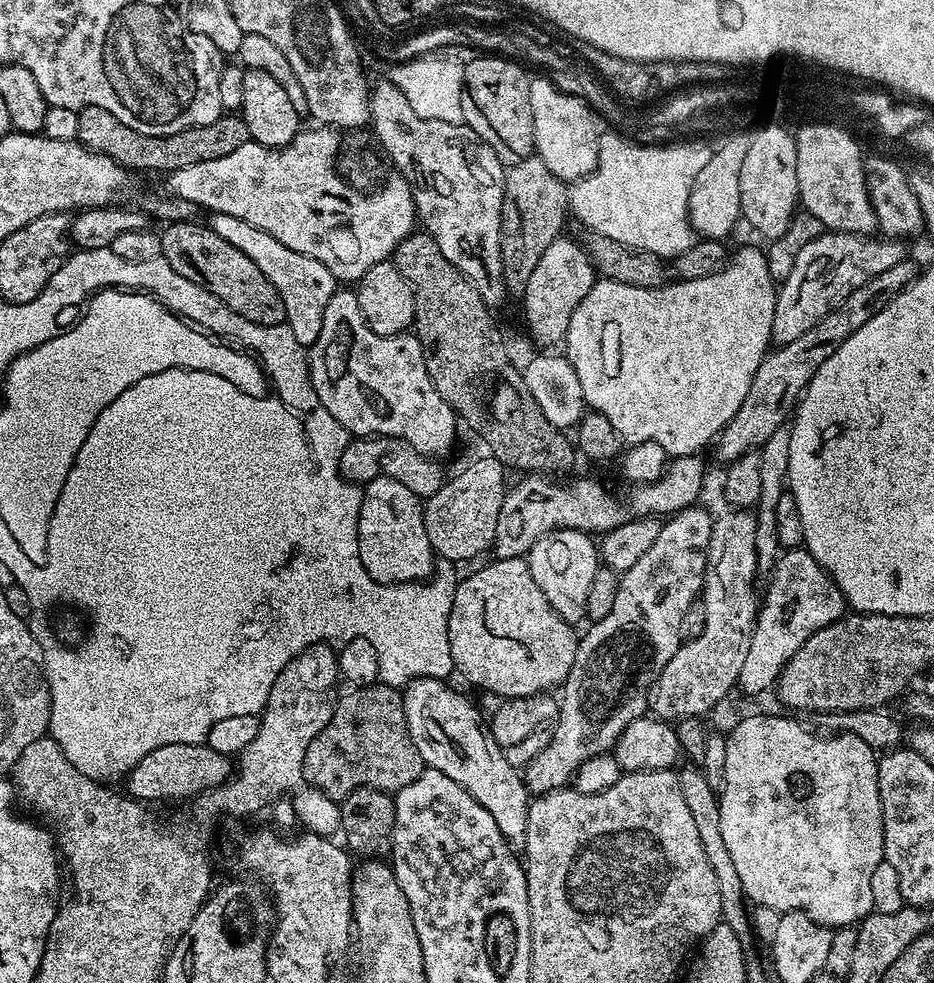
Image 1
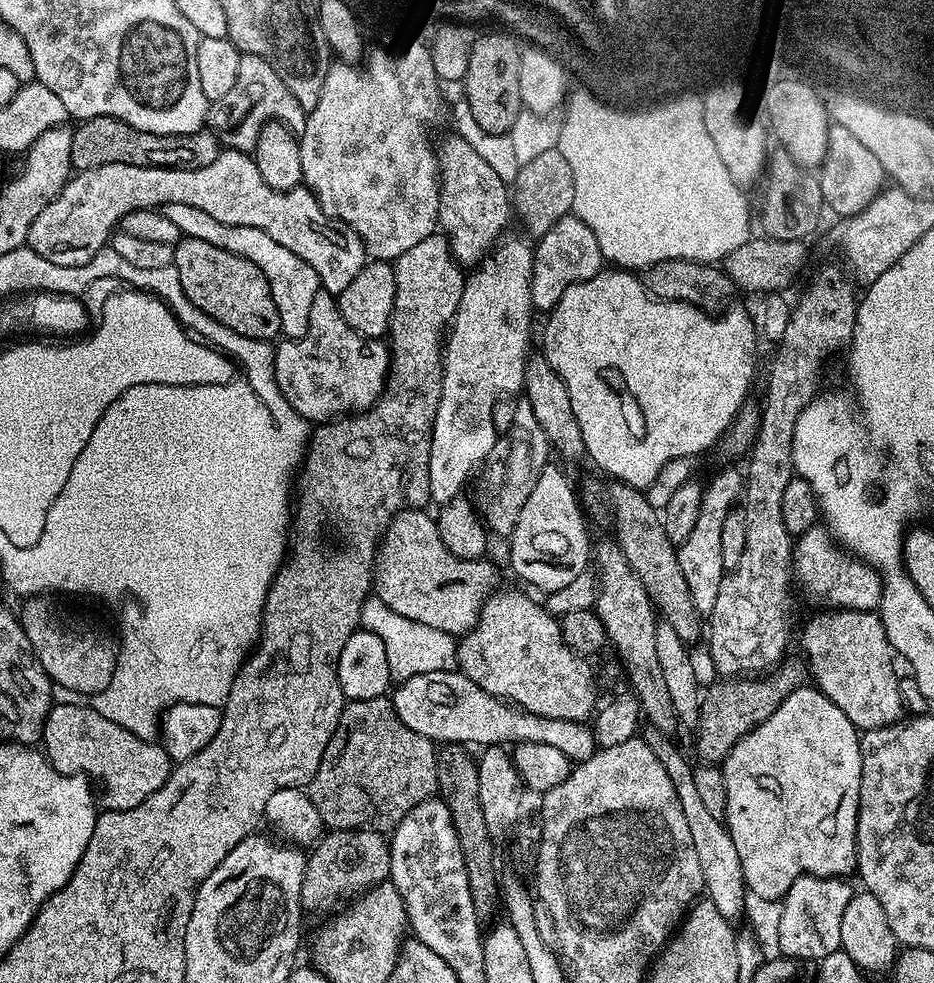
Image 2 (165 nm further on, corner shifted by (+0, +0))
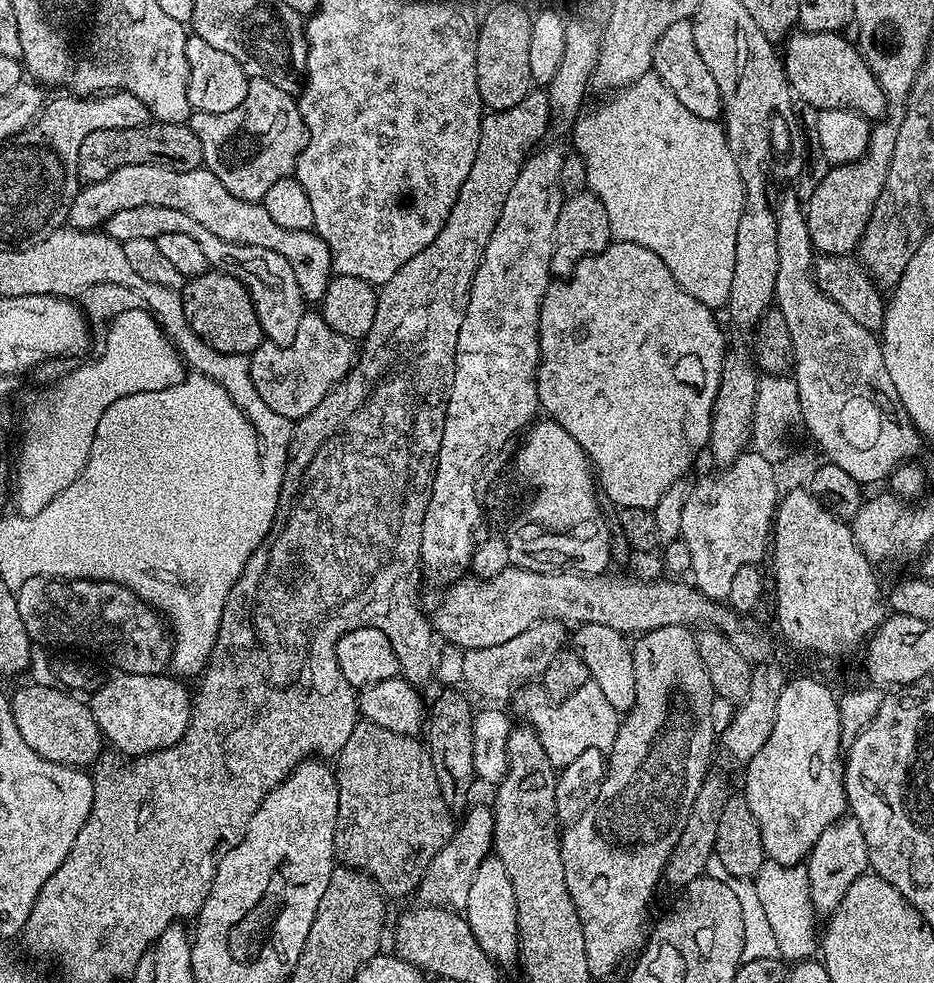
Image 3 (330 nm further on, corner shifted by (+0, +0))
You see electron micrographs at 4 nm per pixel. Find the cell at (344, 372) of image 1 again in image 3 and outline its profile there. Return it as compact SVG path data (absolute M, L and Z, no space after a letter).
M308 310L305 311L302 323L298 325L298 334L294 337L294 342L290 342L290 346L278 346L265 342L259 344L250 353L250 378L254 382L254 390L258 390L262 402L266 402L266 406L270 406L270 410L295 422L306 414L310 414L314 410L314 406L318 406L318 402L322 402L322 398L326 398L328 391L352 369L357 359L357 345L353 341L347 340L342 334L338 334L338 330L330 330L330 326L326 326L319 311Z

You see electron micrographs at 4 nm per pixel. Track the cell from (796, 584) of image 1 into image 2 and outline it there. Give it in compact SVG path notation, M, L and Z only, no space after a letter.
M817 526L806 530L792 549L794 580L816 604L829 609L856 608L860 612L876 612L884 593L884 581L879 572L863 560L849 554L834 543L834 537L827 527Z

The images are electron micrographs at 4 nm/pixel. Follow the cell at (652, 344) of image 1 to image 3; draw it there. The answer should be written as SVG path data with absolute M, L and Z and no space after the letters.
M616 240L609 243L600 252L593 252L576 263L571 276L557 279L549 283L540 307L540 364L536 367L536 385L543 415L553 420L578 446L582 446L591 471L598 481L599 491L610 503L621 508L647 508L653 510L658 506L662 494L672 484L681 479L680 475L692 464L696 451L707 449L708 439L712 433L712 407L718 394L718 386L724 369L724 332L716 321L717 313L698 302L686 290L678 286L674 274L666 270L666 262L654 254L654 250L646 250L646 246L638 246L634 242Z

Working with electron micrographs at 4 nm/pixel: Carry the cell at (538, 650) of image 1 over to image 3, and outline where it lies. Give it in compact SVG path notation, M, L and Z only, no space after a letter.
M593 682L583 684L574 694L565 700L553 702L545 694L543 687L524 686L511 697L510 704L516 707L520 716L525 716L527 727L536 731L538 742L542 742L542 750L546 750L546 758L550 758L553 768L559 770L570 766L574 758L591 748L607 749L620 729L621 713L610 706L609 700Z

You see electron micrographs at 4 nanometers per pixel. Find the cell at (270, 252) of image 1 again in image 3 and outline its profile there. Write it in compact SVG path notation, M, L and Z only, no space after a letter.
M134 206L127 210L118 210L109 218L106 225L107 235L121 242L132 238L148 238L157 240L162 234L186 234L198 242L198 246L206 253L206 262L215 271L225 272L241 280L248 288L250 298L254 302L254 310L258 314L258 322L264 331L264 339L269 344L290 346L298 334L298 325L302 323L306 311L306 301L298 286L298 278L294 278L294 270L282 254L274 254L274 250L266 250L262 246L246 246L226 242L218 238L218 234L210 234L202 222L194 222L190 214L182 214L182 210L173 210L170 206Z

